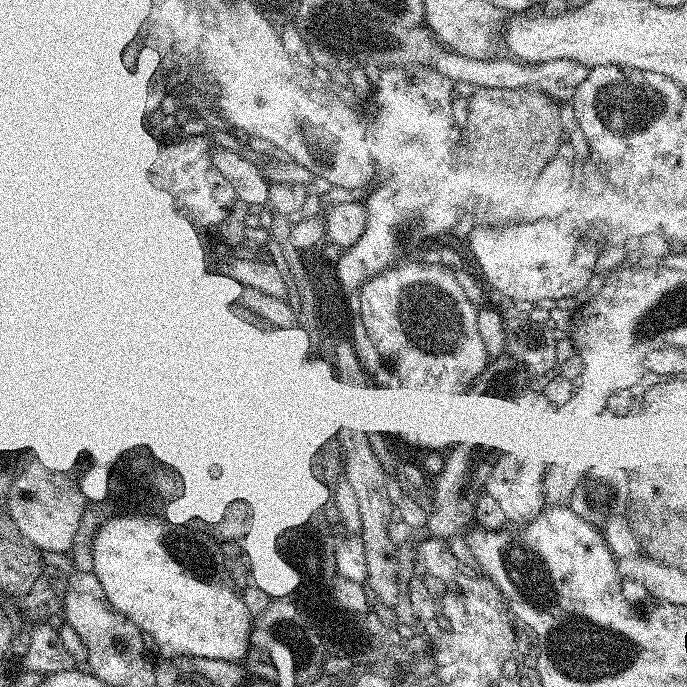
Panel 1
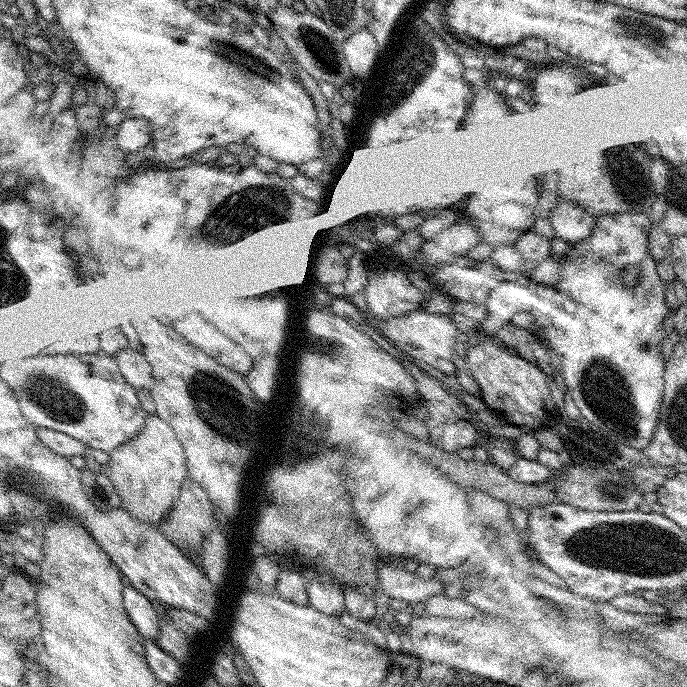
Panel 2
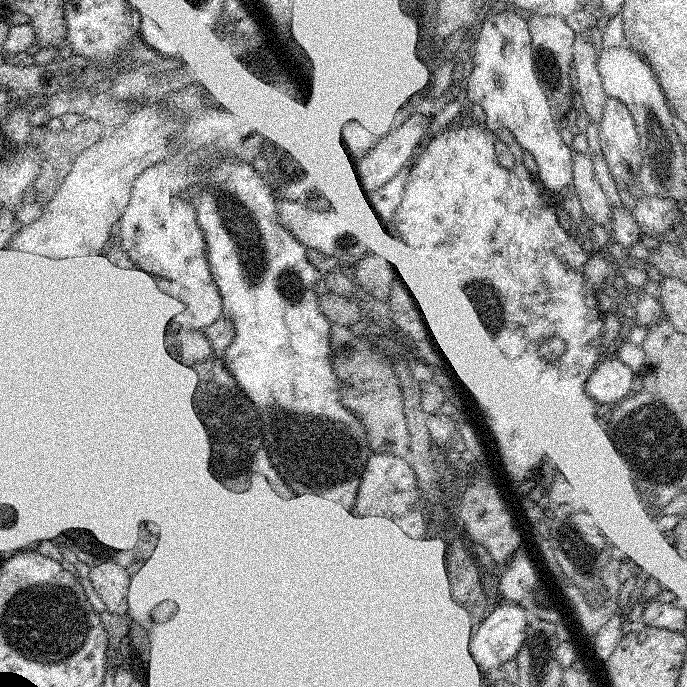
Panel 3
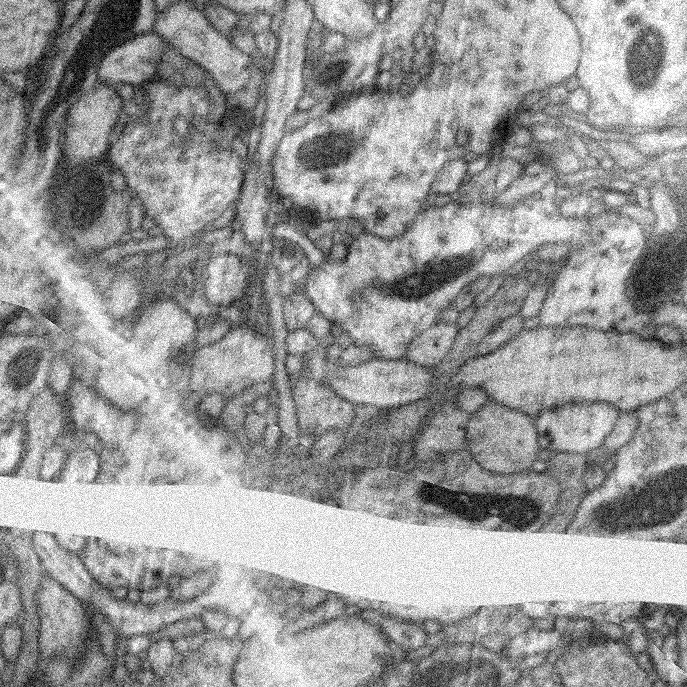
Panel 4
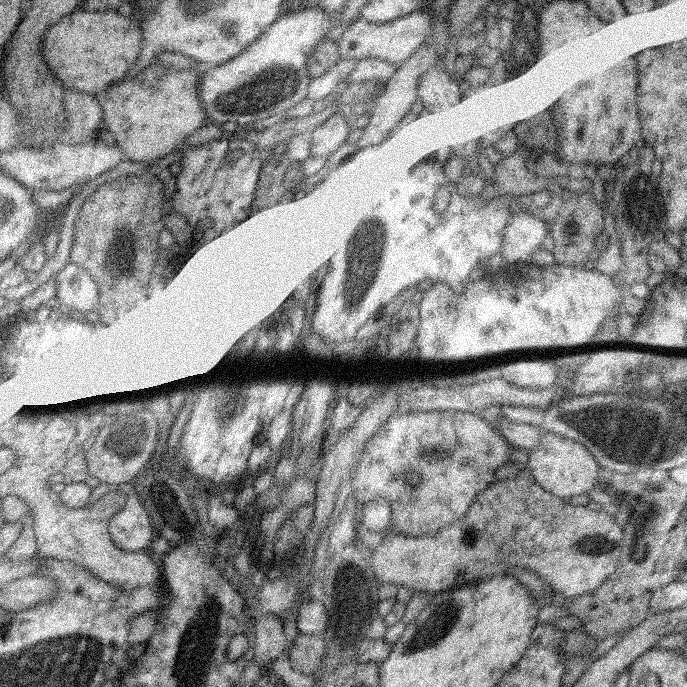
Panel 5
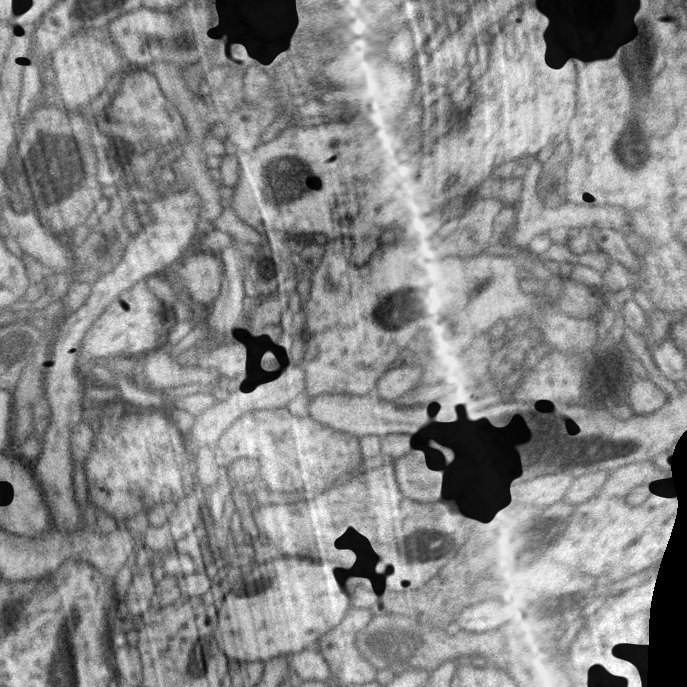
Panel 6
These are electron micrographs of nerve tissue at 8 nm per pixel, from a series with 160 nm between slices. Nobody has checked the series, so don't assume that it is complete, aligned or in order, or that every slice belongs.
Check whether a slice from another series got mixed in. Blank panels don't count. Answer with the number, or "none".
3

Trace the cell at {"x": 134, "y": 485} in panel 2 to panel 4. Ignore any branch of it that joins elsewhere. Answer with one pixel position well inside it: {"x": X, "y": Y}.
{"x": 504, "y": 441}

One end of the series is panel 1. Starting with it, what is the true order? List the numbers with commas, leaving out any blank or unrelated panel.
1, 5, 6, 4, 2

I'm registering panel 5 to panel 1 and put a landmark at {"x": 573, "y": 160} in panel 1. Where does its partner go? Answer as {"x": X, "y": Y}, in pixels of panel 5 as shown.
{"x": 41, "y": 259}

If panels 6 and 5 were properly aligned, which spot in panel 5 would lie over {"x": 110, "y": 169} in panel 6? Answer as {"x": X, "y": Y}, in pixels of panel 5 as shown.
{"x": 177, "y": 233}

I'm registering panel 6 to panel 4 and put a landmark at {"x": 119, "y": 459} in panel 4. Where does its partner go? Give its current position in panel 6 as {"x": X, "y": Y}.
{"x": 101, "y": 447}

